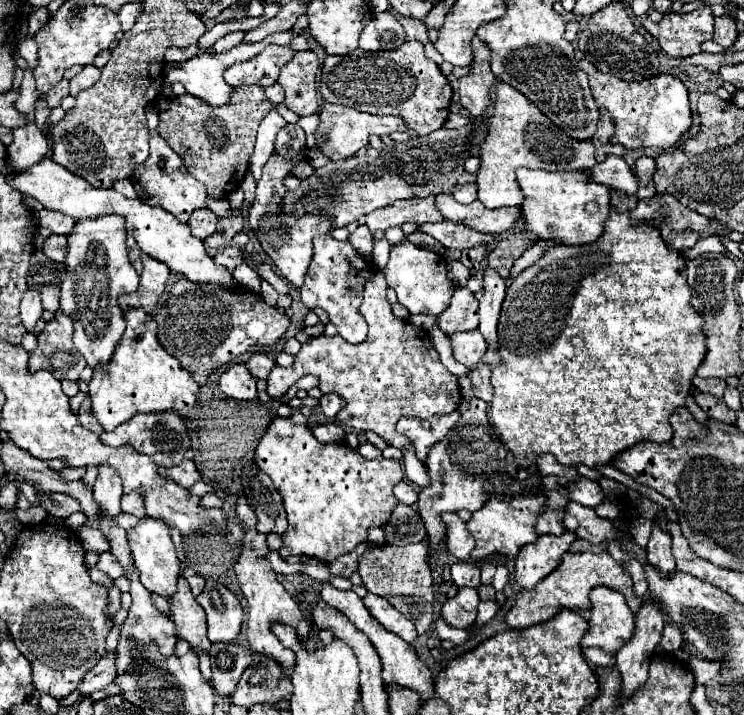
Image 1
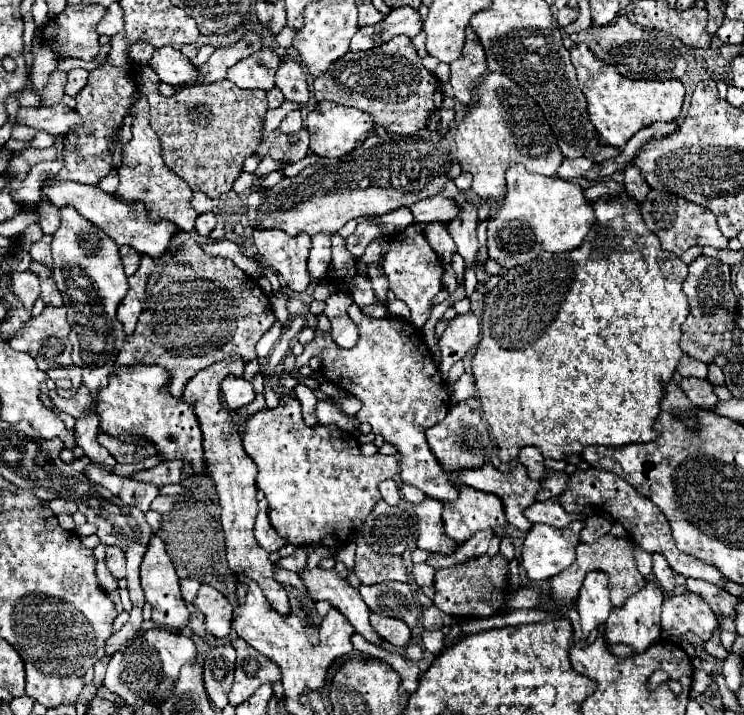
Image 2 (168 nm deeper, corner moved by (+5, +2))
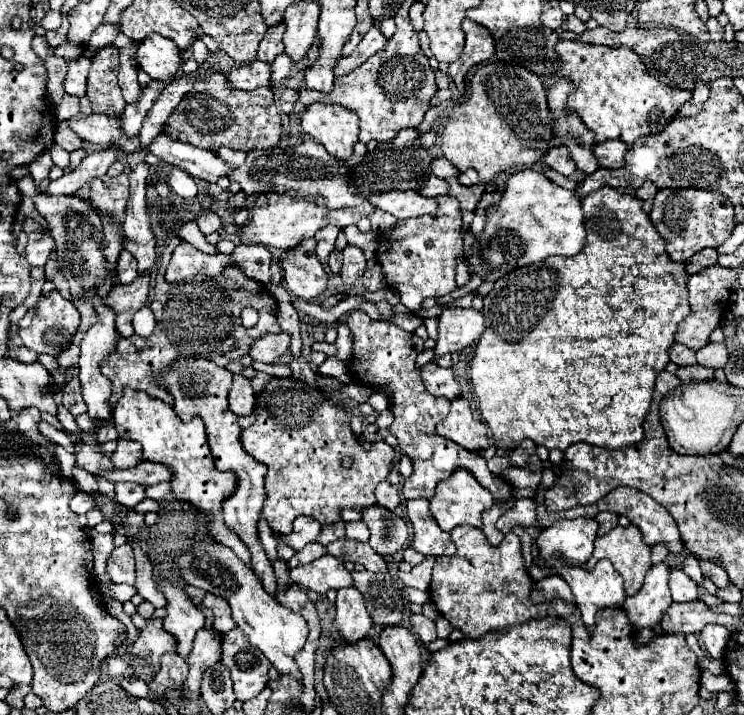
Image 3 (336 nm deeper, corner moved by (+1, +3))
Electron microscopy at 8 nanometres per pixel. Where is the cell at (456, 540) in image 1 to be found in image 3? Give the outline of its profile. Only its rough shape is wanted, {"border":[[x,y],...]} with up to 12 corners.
{"border":[[427,499],[407,501],[411,547],[423,555],[453,555],[455,543],[431,515]]}

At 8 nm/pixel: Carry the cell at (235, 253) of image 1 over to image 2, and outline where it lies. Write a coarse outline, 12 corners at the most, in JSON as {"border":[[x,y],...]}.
{"border":[[187,240],[117,356],[167,368],[171,396],[255,358],[269,296]]}

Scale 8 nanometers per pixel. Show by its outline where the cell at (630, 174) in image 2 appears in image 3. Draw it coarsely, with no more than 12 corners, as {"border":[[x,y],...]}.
{"border":[[645,181],[635,195],[643,199],[643,209],[649,213],[657,187]]}

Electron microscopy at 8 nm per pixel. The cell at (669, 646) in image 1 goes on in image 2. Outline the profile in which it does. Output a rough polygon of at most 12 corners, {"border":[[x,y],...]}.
{"border":[[695,594],[663,602],[661,628],[679,642],[687,632],[715,634],[717,618]]}

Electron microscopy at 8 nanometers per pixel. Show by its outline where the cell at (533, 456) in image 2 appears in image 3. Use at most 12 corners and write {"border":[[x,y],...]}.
{"border":[[525,441],[511,453],[513,467],[525,467],[537,445]]}

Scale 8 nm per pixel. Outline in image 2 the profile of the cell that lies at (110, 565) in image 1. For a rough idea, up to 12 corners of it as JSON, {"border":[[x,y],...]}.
{"border":[[109,546],[105,560],[117,580],[125,578],[121,548]]}

